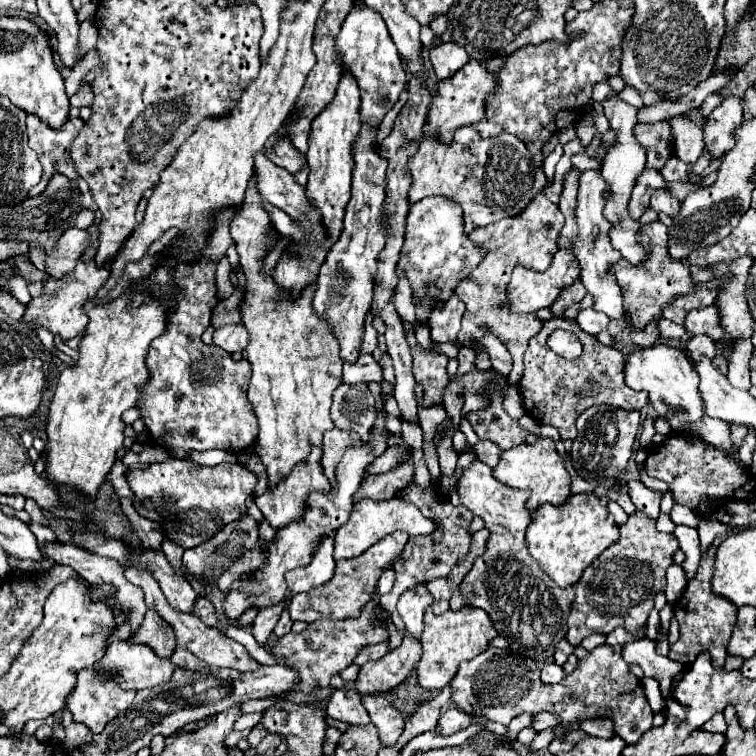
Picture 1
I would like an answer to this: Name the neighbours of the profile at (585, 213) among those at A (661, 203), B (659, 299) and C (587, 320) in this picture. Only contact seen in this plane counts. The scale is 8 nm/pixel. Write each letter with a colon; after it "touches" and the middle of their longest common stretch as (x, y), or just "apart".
A: apart
B: touches (618, 282)
C: touches (601, 312)

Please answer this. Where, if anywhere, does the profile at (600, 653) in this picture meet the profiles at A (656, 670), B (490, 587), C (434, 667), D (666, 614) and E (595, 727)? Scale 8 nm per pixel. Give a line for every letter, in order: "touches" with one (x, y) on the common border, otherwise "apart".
A: touches (623, 657)
B: touches (524, 656)
C: touches (467, 660)
D: apart
E: touches (604, 717)

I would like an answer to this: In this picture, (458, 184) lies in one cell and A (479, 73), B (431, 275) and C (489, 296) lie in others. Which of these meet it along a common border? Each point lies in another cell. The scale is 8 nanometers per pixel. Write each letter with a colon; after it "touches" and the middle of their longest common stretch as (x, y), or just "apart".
A: touches (452, 134)
B: touches (454, 201)
C: touches (507, 215)

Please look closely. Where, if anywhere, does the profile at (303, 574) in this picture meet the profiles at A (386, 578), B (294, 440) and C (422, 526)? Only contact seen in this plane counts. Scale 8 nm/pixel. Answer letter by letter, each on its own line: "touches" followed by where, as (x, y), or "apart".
A: apart
B: apart
C: touches (333, 548)

